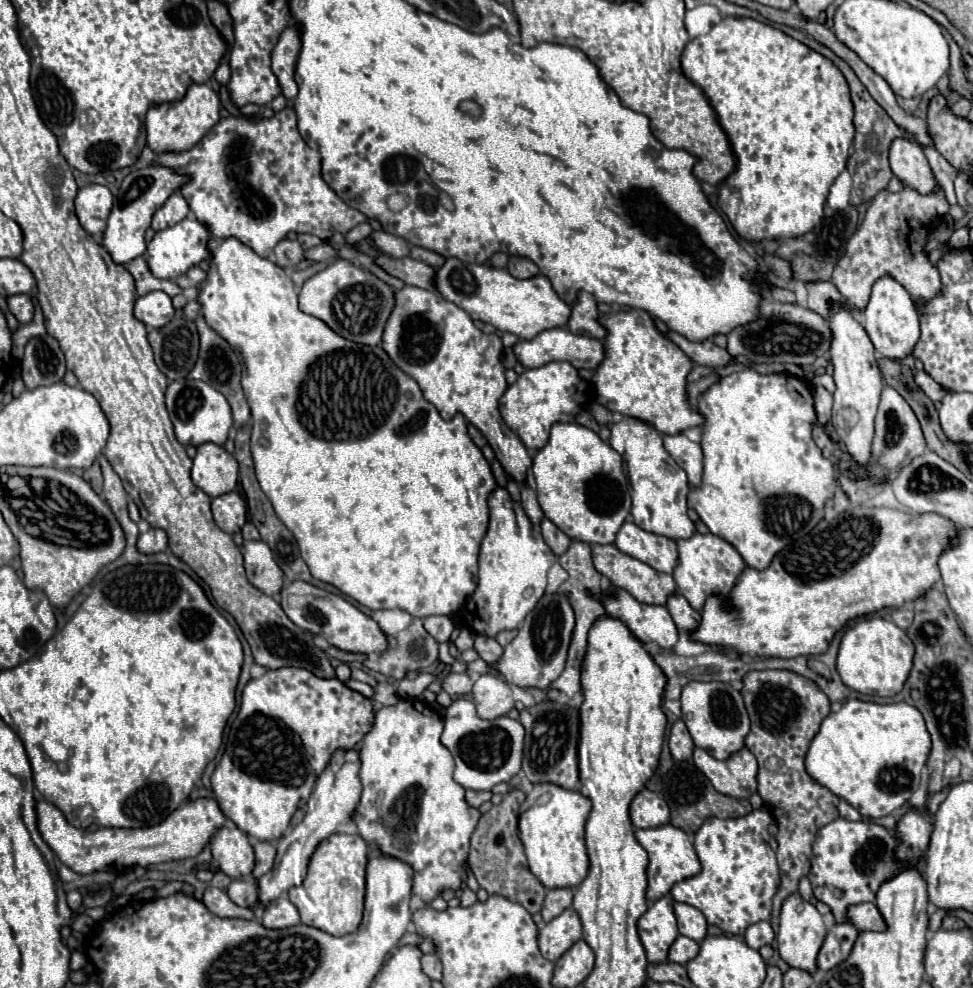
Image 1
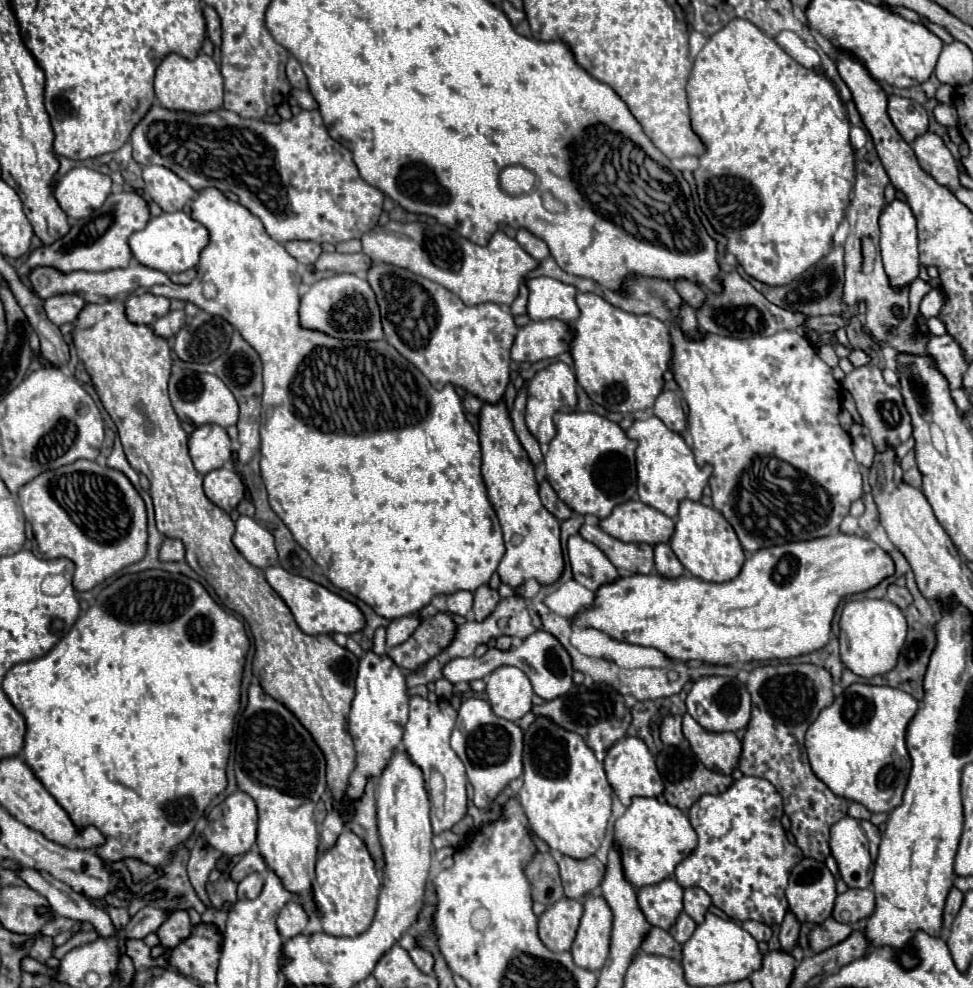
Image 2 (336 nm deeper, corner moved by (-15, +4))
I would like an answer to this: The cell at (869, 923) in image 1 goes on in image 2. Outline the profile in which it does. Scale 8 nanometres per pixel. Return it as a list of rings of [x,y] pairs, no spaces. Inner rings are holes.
[[[847,889],[845,893],[837,895],[835,907],[831,917],[839,923],[855,925],[863,919],[867,919],[875,909],[875,895],[873,889]]]

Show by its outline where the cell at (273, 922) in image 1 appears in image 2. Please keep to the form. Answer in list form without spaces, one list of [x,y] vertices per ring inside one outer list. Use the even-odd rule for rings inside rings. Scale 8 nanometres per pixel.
[[[291,899],[277,917],[277,929],[281,937],[287,937],[287,939],[305,933],[307,923],[309,923],[309,915],[303,911],[303,907],[295,899]]]

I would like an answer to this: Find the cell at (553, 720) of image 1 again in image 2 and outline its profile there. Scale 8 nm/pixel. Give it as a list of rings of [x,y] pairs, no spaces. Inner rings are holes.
[[[599,683],[575,685],[569,689],[567,695],[535,705],[531,711],[537,717],[539,715],[551,717],[557,725],[565,727],[567,731],[579,733],[595,753],[605,753],[617,739],[627,735],[627,729],[631,725],[631,711],[625,707],[623,695],[615,693],[611,685],[599,685]]]

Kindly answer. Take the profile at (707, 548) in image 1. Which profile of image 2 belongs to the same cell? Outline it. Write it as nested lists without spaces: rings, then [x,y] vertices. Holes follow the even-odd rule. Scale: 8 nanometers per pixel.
[[[683,499],[679,505],[675,533],[671,535],[669,545],[683,567],[703,581],[731,581],[739,575],[739,569],[745,561],[745,551],[727,519],[717,509],[705,507],[703,503],[691,499]]]

